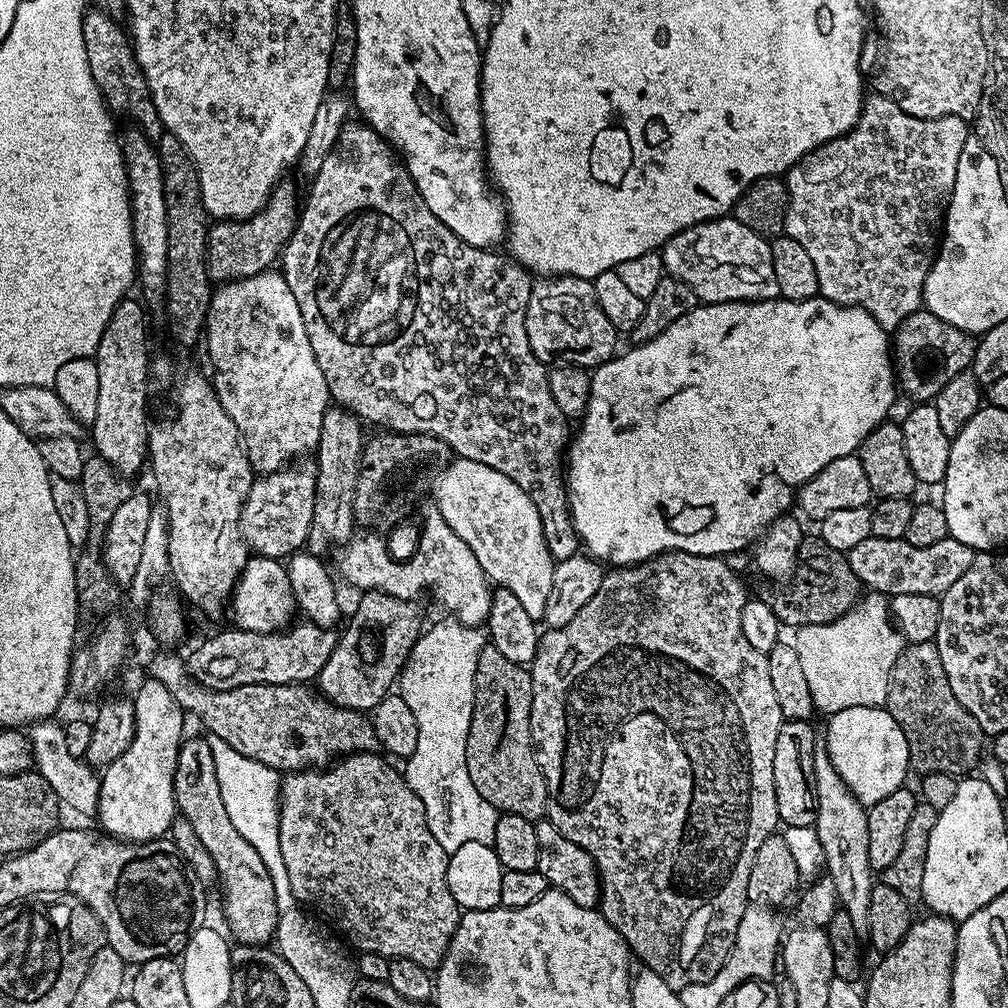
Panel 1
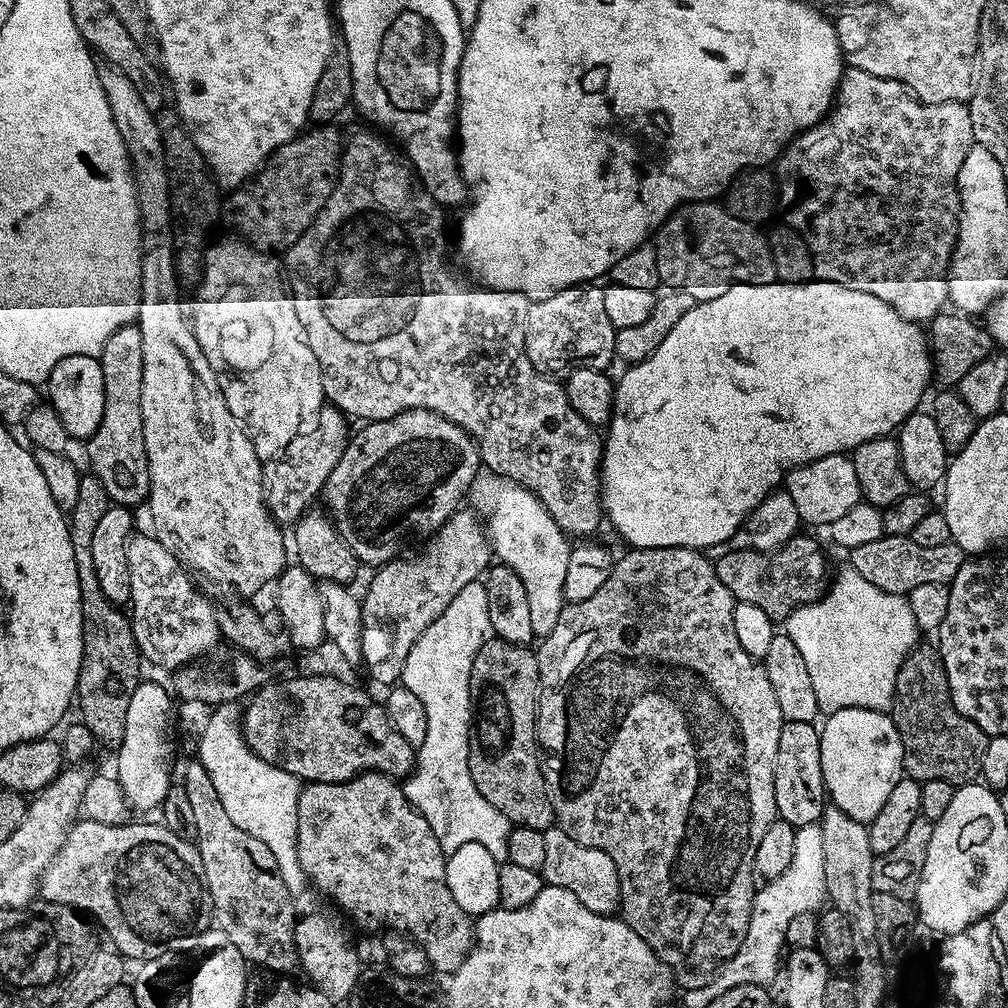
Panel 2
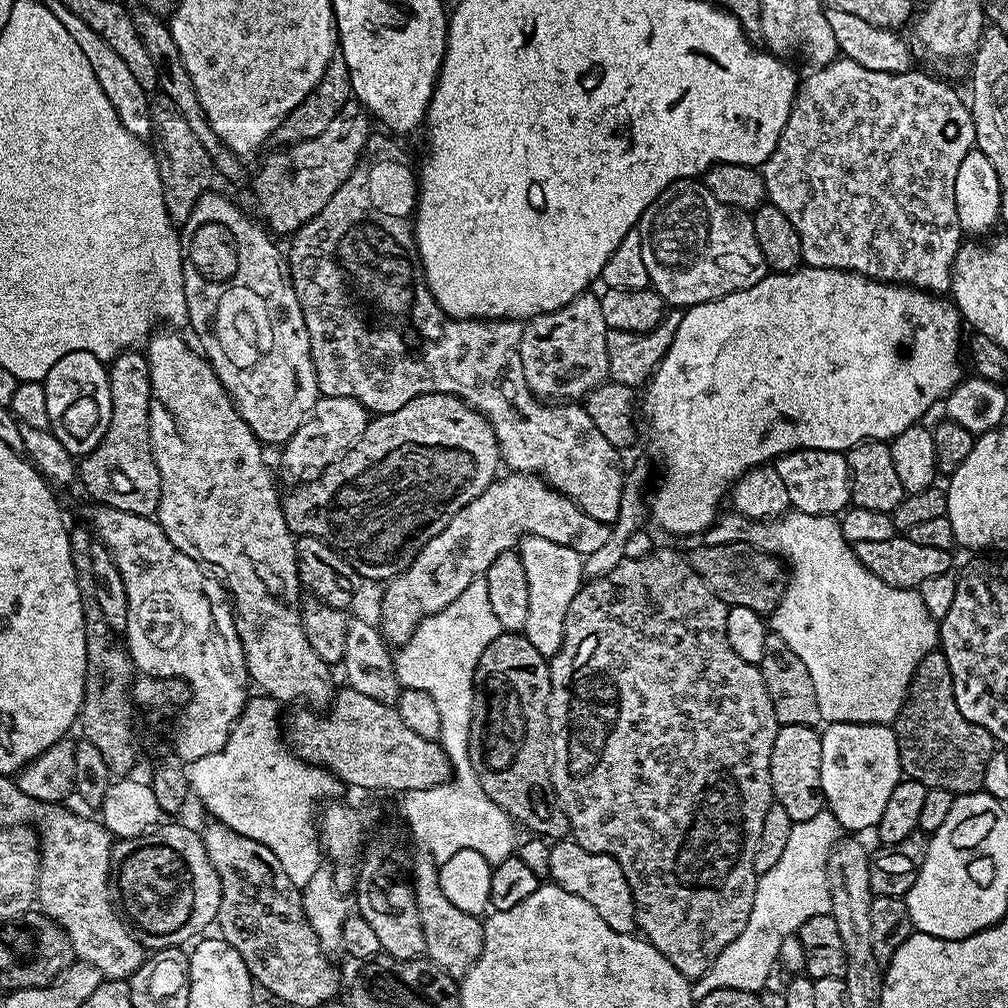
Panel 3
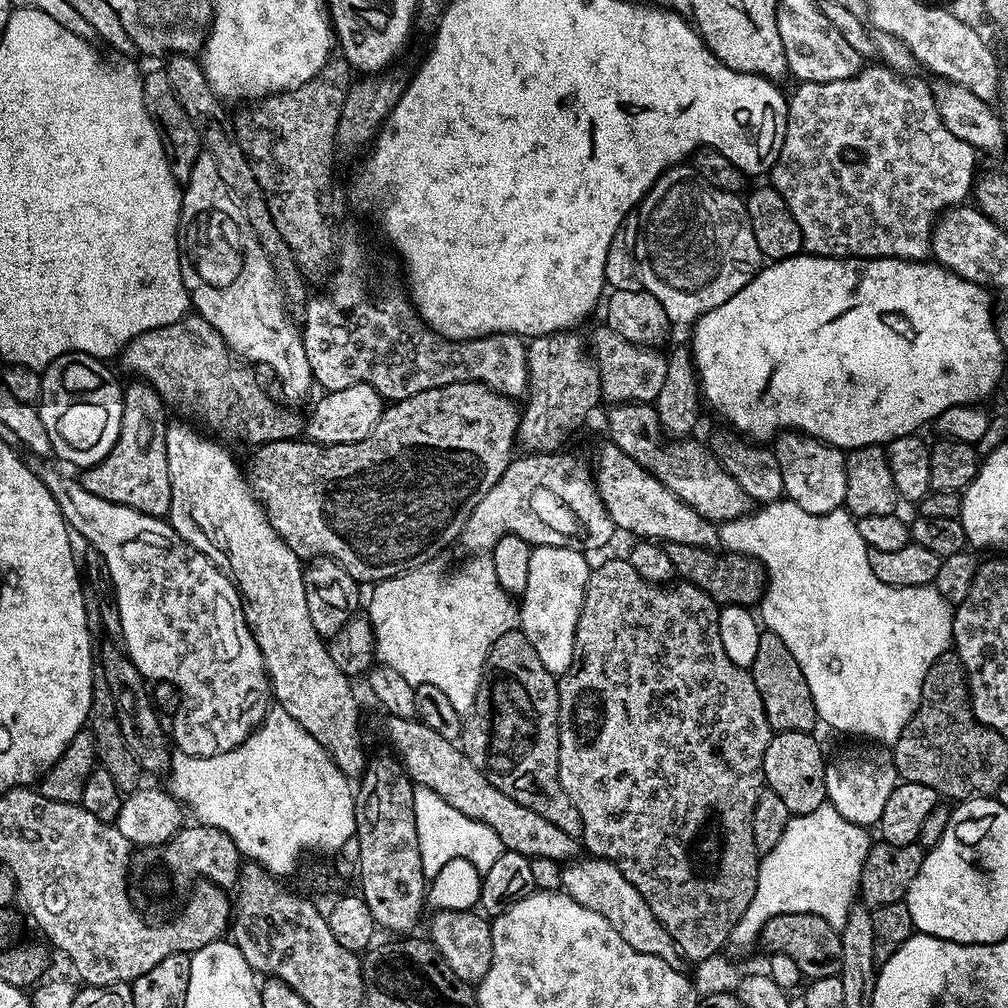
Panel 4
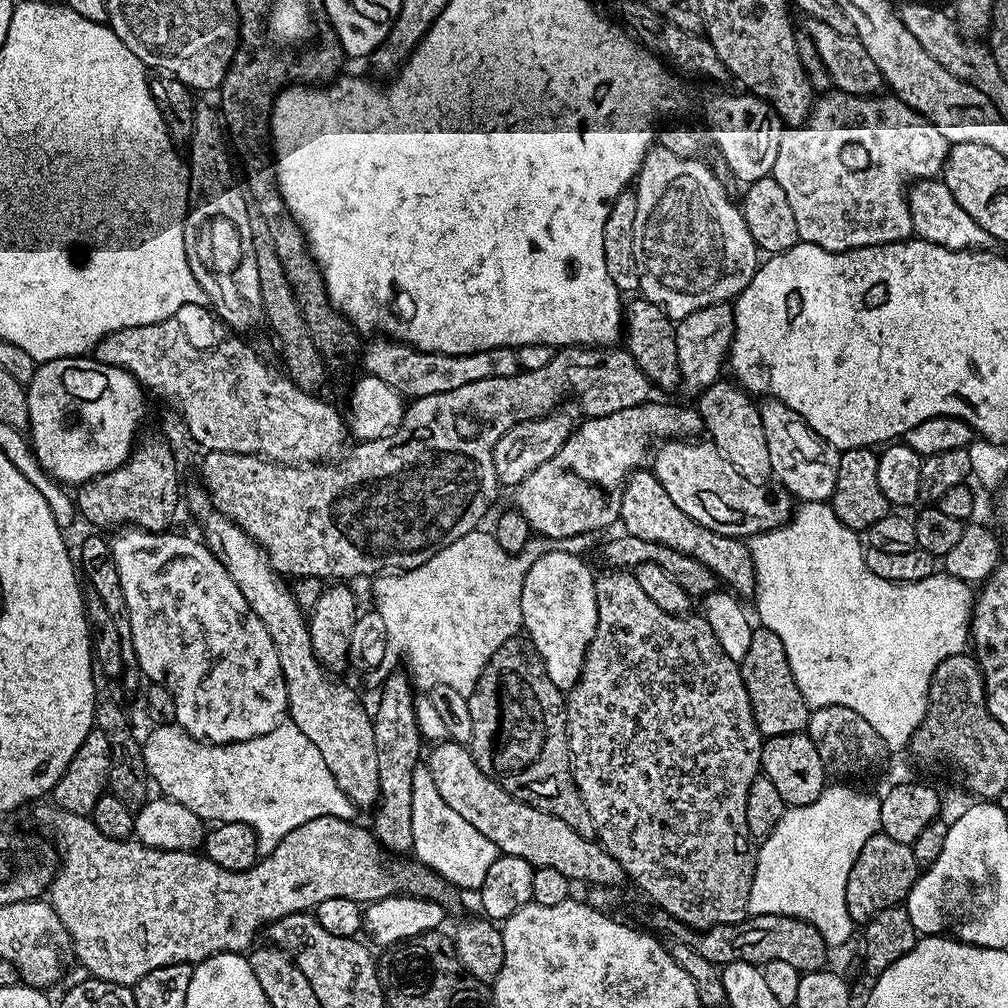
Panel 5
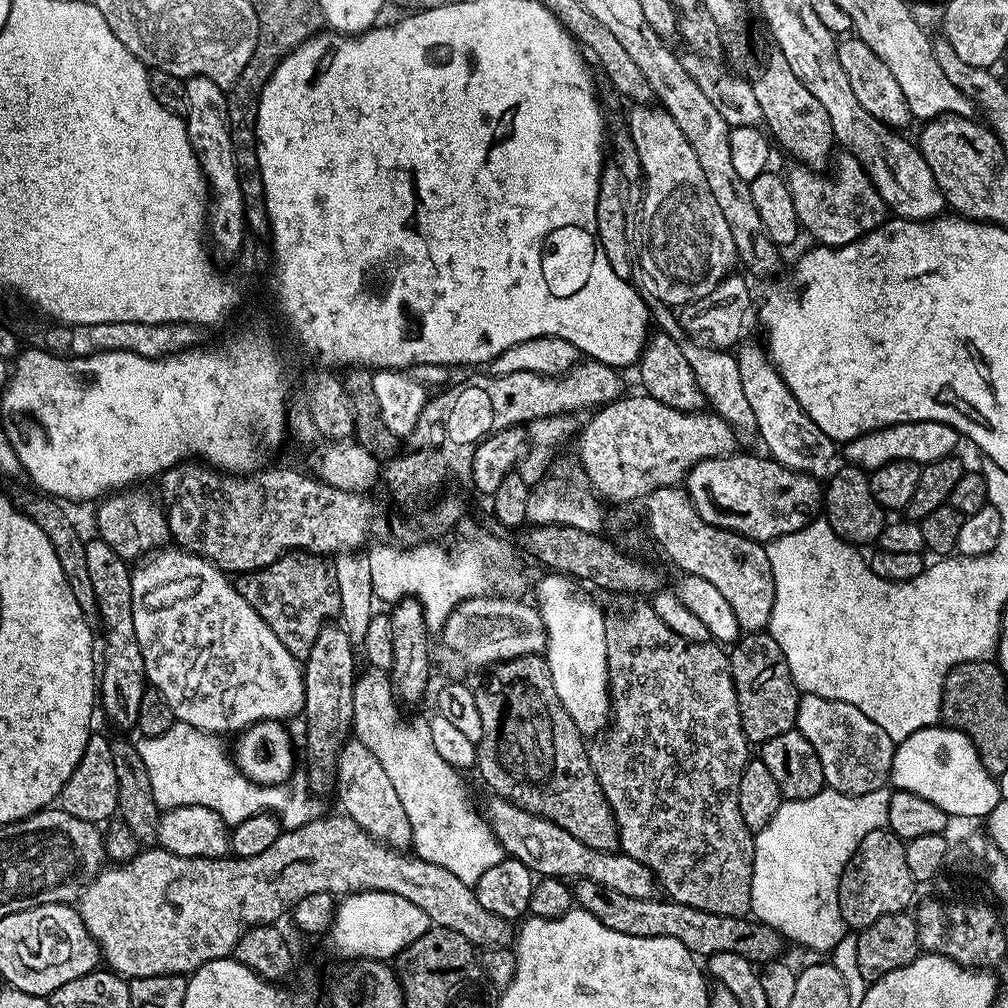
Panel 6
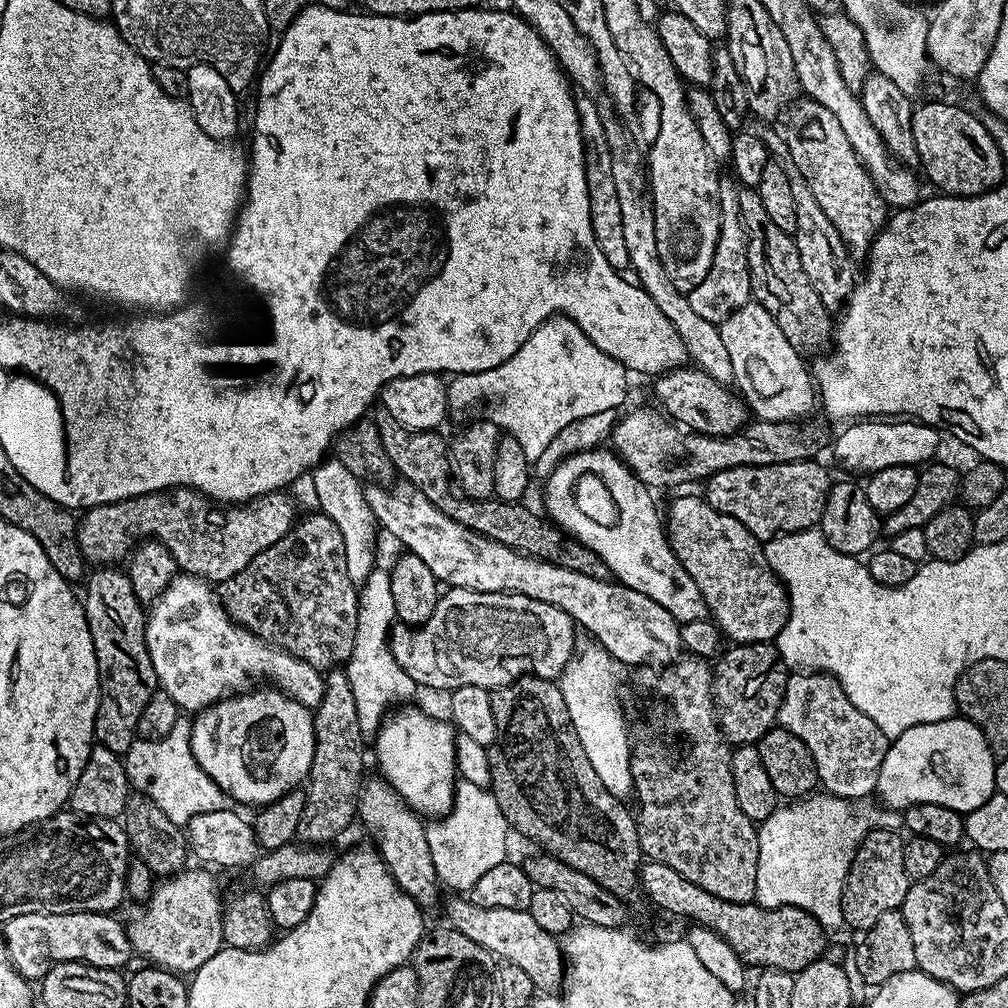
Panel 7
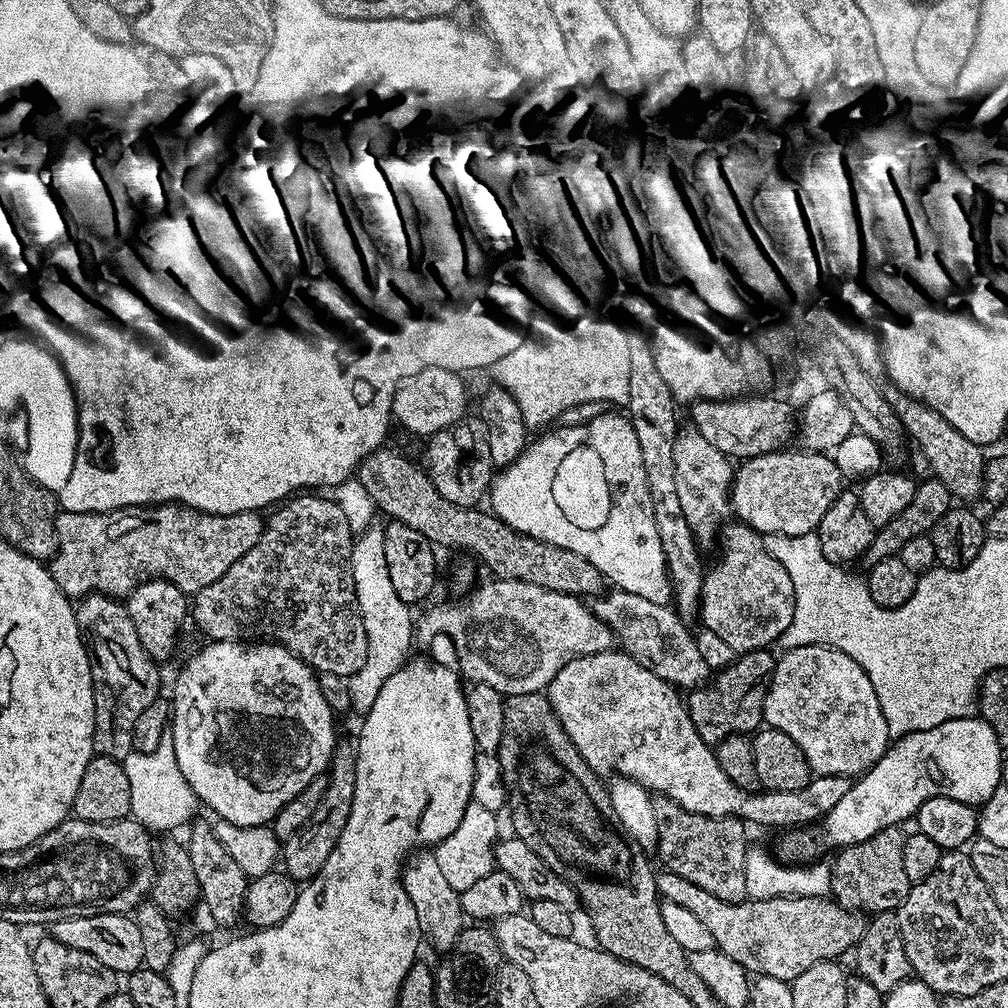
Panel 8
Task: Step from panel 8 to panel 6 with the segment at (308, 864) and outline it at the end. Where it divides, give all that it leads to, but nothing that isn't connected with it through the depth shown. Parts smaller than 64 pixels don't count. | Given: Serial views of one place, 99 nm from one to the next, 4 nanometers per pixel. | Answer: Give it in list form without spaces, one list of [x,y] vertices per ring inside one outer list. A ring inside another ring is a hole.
[[[326,626],[318,634],[314,646],[310,650],[308,659],[303,661],[304,670],[304,711],[303,719],[308,719],[308,756],[316,765],[312,768],[312,780],[310,784],[313,789],[329,787],[333,779],[338,755],[338,744],[332,740],[344,742],[349,739],[352,729],[352,719],[354,718],[354,688],[358,677],[356,670],[357,649],[352,644],[343,626]]]

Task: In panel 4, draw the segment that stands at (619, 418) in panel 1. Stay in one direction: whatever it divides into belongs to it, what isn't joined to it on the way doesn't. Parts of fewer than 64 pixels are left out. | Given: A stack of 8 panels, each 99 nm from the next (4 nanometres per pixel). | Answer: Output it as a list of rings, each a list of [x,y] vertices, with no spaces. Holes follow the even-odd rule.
[[[801,254],[799,256],[791,256],[785,260],[768,262],[761,267],[760,272],[749,284],[742,286],[742,290],[738,290],[738,294],[734,294],[734,298],[730,298],[722,306],[714,306],[714,310],[710,310],[699,320],[695,321],[694,327],[691,329],[692,342],[690,342],[691,359],[694,361],[695,373],[699,377],[699,391],[702,393],[703,399],[708,399],[708,404],[731,426],[741,437],[747,438],[752,442],[768,442],[780,435],[782,430],[795,430],[804,433],[805,436],[815,436],[817,440],[824,441],[825,444],[832,445],[833,448],[841,450],[851,450],[861,448],[867,444],[887,445],[889,440],[896,440],[899,436],[911,436],[921,431],[923,424],[931,425],[937,416],[942,415],[946,410],[950,410],[959,404],[970,404],[973,402],[984,402],[984,399],[994,393],[1001,387],[1001,381],[1005,379],[1004,373],[1004,352],[1006,345],[1000,341],[1000,333],[997,325],[994,323],[994,312],[992,316],[992,300],[988,296],[981,285],[964,280],[958,274],[954,274],[949,268],[943,268],[941,264],[935,262],[921,262],[919,260],[869,260],[867,258],[841,258],[838,256],[813,256],[811,254]]]

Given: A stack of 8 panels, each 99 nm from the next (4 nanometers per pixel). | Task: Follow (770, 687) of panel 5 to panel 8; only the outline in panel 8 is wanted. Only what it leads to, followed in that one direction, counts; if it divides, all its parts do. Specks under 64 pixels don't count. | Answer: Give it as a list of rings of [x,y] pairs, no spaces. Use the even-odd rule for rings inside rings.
[[[768,648],[739,653],[728,668],[719,669],[707,683],[687,693],[690,722],[694,722],[702,742],[715,746],[728,736],[755,733],[764,724],[764,699],[777,661],[770,653]]]

